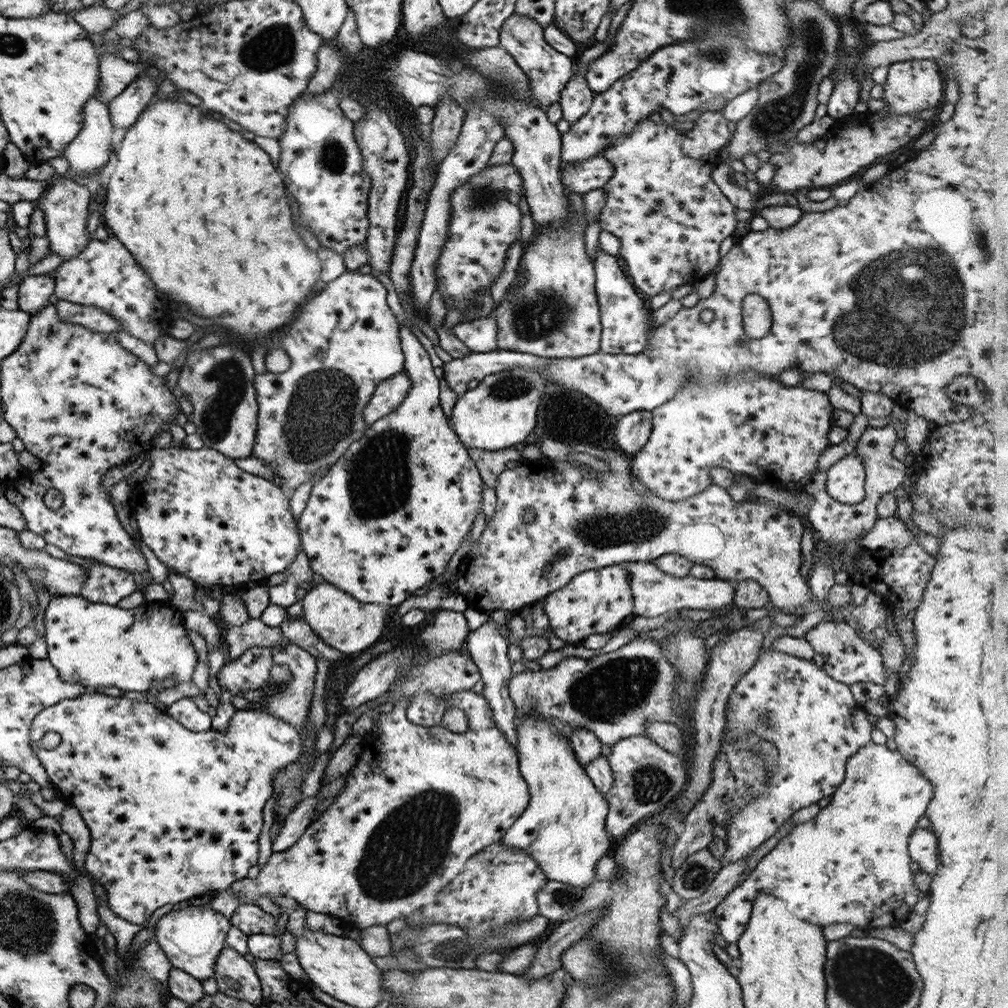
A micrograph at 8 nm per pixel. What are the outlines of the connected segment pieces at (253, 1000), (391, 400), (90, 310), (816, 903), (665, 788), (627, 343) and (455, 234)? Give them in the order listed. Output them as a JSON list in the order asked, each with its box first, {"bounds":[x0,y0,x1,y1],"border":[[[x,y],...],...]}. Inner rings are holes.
[{"bounds":[213,946,261,1007],"border":[[[225,946],[217,955],[213,980],[219,992],[229,998],[249,1002],[254,1007],[261,1005],[261,987],[259,977],[250,962],[232,948]]]},{"bounds":[362,371,411,425],"border":[[[403,371],[393,374],[389,379],[378,382],[375,391],[362,410],[363,420],[370,425],[381,419],[382,416],[387,416],[393,412],[405,398],[410,385],[411,382]]]},{"bounds":[53,300,120,334],"border":[[[57,300],[53,307],[57,318],[62,322],[80,325],[89,331],[107,334],[120,330],[120,323],[115,317],[93,306],[73,304],[73,302],[67,302],[67,300]]]},{"bounds":[713,741,933,942],"border":[[[870,741],[865,746],[859,748],[859,751],[855,752],[847,760],[844,769],[844,779],[830,797],[831,800],[827,806],[820,808],[819,812],[811,820],[794,825],[784,837],[780,838],[776,845],[761,857],[761,860],[757,862],[751,873],[733,890],[729,891],[729,894],[724,896],[724,899],[713,909],[717,919],[718,933],[721,934],[721,938],[725,942],[736,942],[740,937],[740,934],[745,930],[745,924],[747,924],[750,915],[752,900],[754,896],[757,896],[757,893],[762,892],[771,893],[773,896],[783,899],[786,902],[787,910],[798,919],[820,927],[835,924],[836,922],[845,922],[853,924],[858,928],[863,926],[901,928],[902,924],[907,920],[908,914],[912,912],[913,904],[920,898],[918,890],[914,887],[914,874],[909,869],[910,858],[907,850],[907,841],[909,835],[917,826],[917,818],[925,814],[926,806],[931,802],[931,798],[933,798],[931,783],[921,776],[921,773],[917,771],[915,766],[903,760],[896,750],[888,750],[884,745],[880,746]]]},{"bounds":[603,736,687,837],"border":[[[644,736],[621,738],[610,749],[611,753],[606,760],[612,772],[612,786],[603,794],[603,798],[608,805],[604,827],[611,836],[623,837],[643,819],[659,812],[663,807],[666,807],[676,799],[676,796],[683,790],[687,781],[687,770],[680,756],[666,752]]]},{"bounds":[593,248,651,354],"border":[[[597,248],[593,260],[594,291],[598,302],[600,320],[600,352],[605,354],[637,354],[644,351],[651,334],[650,309],[643,306],[643,300],[637,296],[636,289],[619,268],[615,256],[605,254]]]},{"bounds":[435,163,523,323],"border":[[[510,163],[507,165],[486,165],[477,175],[472,176],[467,182],[456,186],[449,197],[450,219],[446,241],[441,247],[439,259],[435,263],[435,289],[439,289],[444,300],[445,310],[455,307],[460,310],[464,320],[459,323],[471,322],[474,319],[465,317],[469,312],[477,312],[481,309],[480,296],[483,292],[477,290],[490,289],[491,285],[503,271],[506,251],[518,237],[520,229],[520,216],[517,207],[519,196],[523,195],[522,180],[518,170]]]}]

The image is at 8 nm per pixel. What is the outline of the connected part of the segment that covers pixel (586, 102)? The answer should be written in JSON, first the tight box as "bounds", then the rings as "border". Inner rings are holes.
{"bounds":[557,61,595,124],"border":[[[573,61],[571,76],[566,80],[557,102],[562,110],[562,118],[569,124],[580,119],[589,110],[595,94],[589,90],[585,77],[575,73],[576,68],[576,62]]]}

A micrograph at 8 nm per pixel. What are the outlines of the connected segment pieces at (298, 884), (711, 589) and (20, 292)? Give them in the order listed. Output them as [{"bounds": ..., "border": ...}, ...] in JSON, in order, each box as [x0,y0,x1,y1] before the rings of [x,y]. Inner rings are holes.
[{"bounds":[225,689,529,929],"border":[[[470,689],[454,692],[448,696],[448,708],[459,708],[459,710],[463,710],[463,712],[465,712],[466,714],[467,730],[466,732],[463,732],[463,734],[453,734],[453,732],[449,732],[449,730],[441,728],[440,725],[421,727],[418,725],[416,726],[415,724],[411,724],[411,722],[406,719],[406,704],[408,704],[408,702],[405,699],[399,699],[398,701],[393,702],[393,707],[389,713],[379,712],[377,720],[373,720],[373,726],[377,726],[378,728],[377,732],[379,732],[379,736],[377,736],[377,740],[379,740],[379,744],[381,744],[381,746],[379,746],[379,748],[371,748],[371,761],[355,761],[355,765],[353,765],[353,767],[351,767],[351,769],[349,769],[348,772],[344,774],[345,776],[347,776],[347,779],[345,779],[342,790],[337,796],[335,796],[335,800],[333,801],[333,803],[327,806],[323,810],[323,812],[318,815],[316,820],[311,821],[311,824],[309,824],[309,826],[302,832],[302,835],[291,846],[289,846],[289,848],[286,848],[285,850],[279,852],[272,852],[267,862],[265,862],[263,868],[258,871],[258,875],[255,876],[255,879],[248,879],[247,877],[245,877],[244,879],[236,880],[235,882],[232,882],[227,888],[225,888],[225,890],[230,890],[230,892],[238,894],[238,896],[240,896],[240,902],[245,905],[255,905],[255,900],[257,900],[259,896],[263,896],[263,898],[269,899],[273,898],[274,896],[286,896],[291,900],[295,900],[295,902],[297,902],[297,904],[299,904],[300,906],[305,907],[307,911],[320,912],[326,915],[331,915],[339,918],[342,923],[348,926],[353,926],[353,928],[358,929],[364,929],[375,925],[386,925],[388,922],[391,922],[391,920],[395,920],[395,918],[405,920],[406,916],[410,912],[418,909],[425,900],[433,898],[434,894],[438,890],[441,890],[442,886],[445,886],[445,884],[447,884],[459,871],[463,870],[465,862],[467,862],[467,860],[471,858],[471,856],[475,856],[475,854],[477,854],[476,852],[479,852],[482,848],[485,848],[486,846],[489,846],[489,844],[493,844],[494,842],[500,840],[500,838],[504,835],[504,832],[511,826],[511,824],[513,824],[517,820],[517,817],[525,810],[529,796],[526,782],[521,778],[521,775],[518,771],[518,756],[515,754],[515,752],[513,752],[513,747],[509,746],[509,742],[505,740],[505,736],[503,736],[503,734],[499,732],[499,729],[497,729],[497,726],[493,724],[492,712],[489,708],[488,702],[485,700],[485,698],[483,698],[483,695],[481,693],[477,694]]]},{"bounds":[622,560,734,618],"border":[[[647,560],[622,563],[628,572],[630,593],[633,601],[632,617],[651,618],[665,612],[679,611],[688,608],[693,610],[715,610],[732,606],[734,595],[733,582],[721,579],[699,579],[689,574],[681,578],[669,576],[661,572],[652,562]]]},{"bounds":[17,274,54,314],"border":[[[31,274],[22,278],[17,290],[17,308],[27,314],[48,307],[47,298],[53,295],[54,280],[51,274]]]}]

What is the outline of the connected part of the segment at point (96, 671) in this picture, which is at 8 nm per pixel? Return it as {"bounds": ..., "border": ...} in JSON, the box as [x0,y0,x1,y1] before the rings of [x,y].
{"bounds":[43,596,197,692],"border":[[[65,596],[65,597],[52,597],[48,601],[47,606],[43,610],[43,638],[45,644],[46,659],[53,665],[53,668],[58,672],[59,678],[63,682],[77,683],[87,687],[88,689],[94,690],[98,686],[111,686],[122,691],[133,690],[133,692],[146,692],[151,682],[157,680],[157,682],[172,676],[175,683],[181,684],[181,682],[191,681],[191,674],[193,674],[193,668],[197,664],[197,655],[195,650],[185,633],[185,627],[183,625],[183,617],[181,612],[172,607],[167,602],[162,601],[143,601],[140,605],[135,608],[123,609],[120,607],[111,606],[108,604],[91,603],[78,596]]]}

